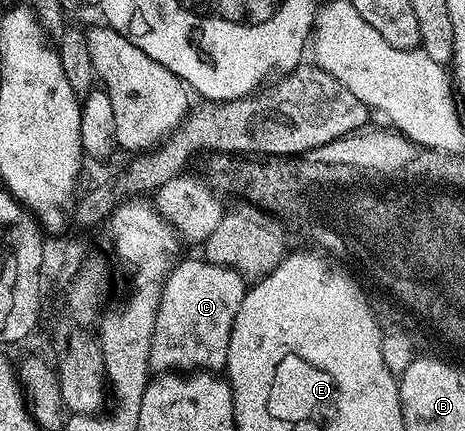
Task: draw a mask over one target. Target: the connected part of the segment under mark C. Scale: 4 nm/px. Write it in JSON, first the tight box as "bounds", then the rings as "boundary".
{"bounds":[150,256,246,372],"boundary":[[[200,256],[189,262],[179,262],[169,269],[160,288],[160,303],[154,316],[154,332],[150,340],[150,367],[156,372],[223,371],[228,364],[234,316],[238,316],[238,308],[242,308],[246,293],[246,280],[243,275]]]}

